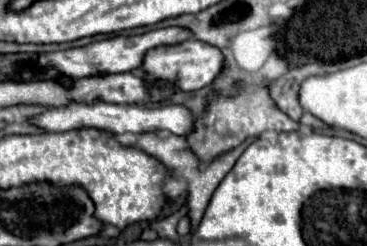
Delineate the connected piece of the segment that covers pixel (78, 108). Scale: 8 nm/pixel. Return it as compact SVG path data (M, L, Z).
M95 100L91 104L87 102L69 102L65 106L47 106L45 112L33 116L29 120L33 126L45 130L45 132L67 132L73 128L101 128L113 134L143 134L143 132L157 132L157 130L167 130L175 136L189 136L195 130L195 116L189 108L179 106L179 104L165 104L159 108L143 106L143 104L111 104L105 100Z

